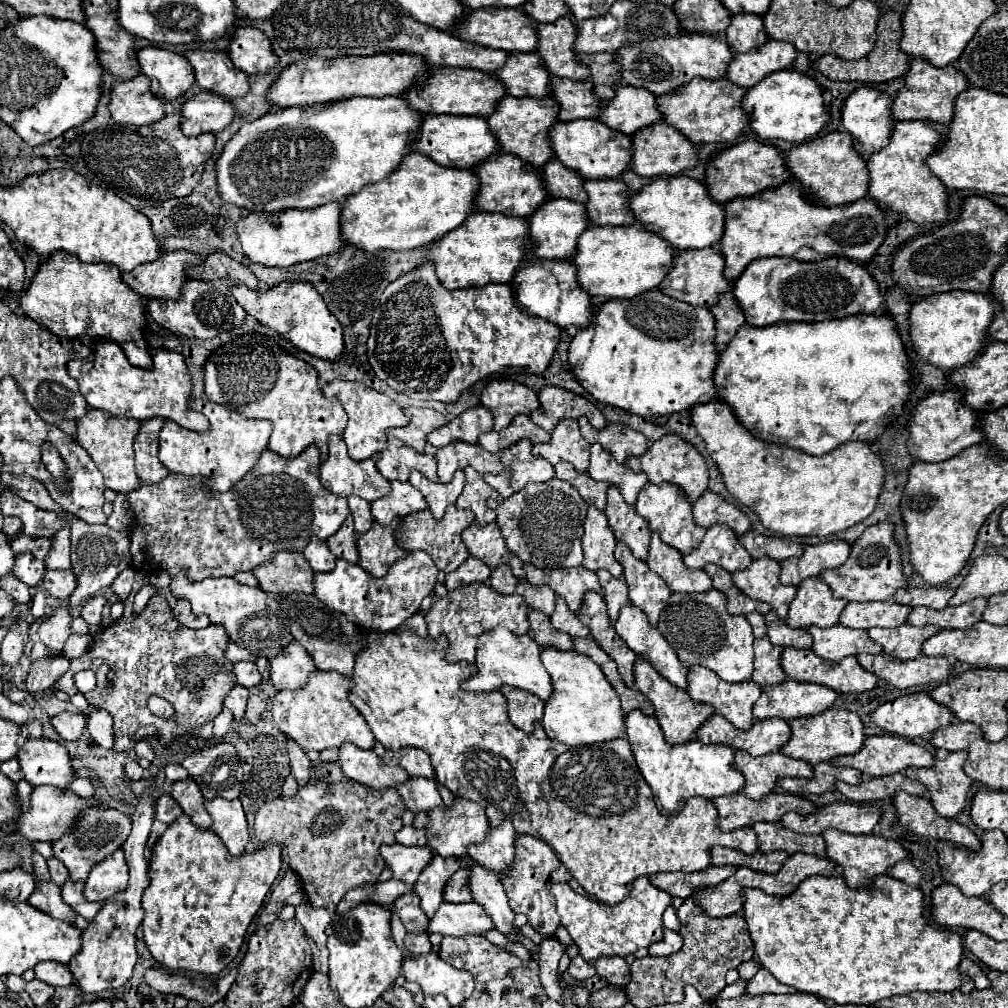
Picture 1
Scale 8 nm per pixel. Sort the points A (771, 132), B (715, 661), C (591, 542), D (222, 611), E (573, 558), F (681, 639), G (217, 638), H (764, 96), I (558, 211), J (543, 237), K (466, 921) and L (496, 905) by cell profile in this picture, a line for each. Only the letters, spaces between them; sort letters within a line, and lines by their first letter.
A H
B F
C
D
E
G
I J
K
L

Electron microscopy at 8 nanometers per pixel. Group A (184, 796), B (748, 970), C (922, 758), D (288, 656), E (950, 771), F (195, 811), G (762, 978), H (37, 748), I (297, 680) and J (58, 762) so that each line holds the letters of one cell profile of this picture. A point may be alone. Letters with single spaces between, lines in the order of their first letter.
A F
B
C
D I
E
G
H J

